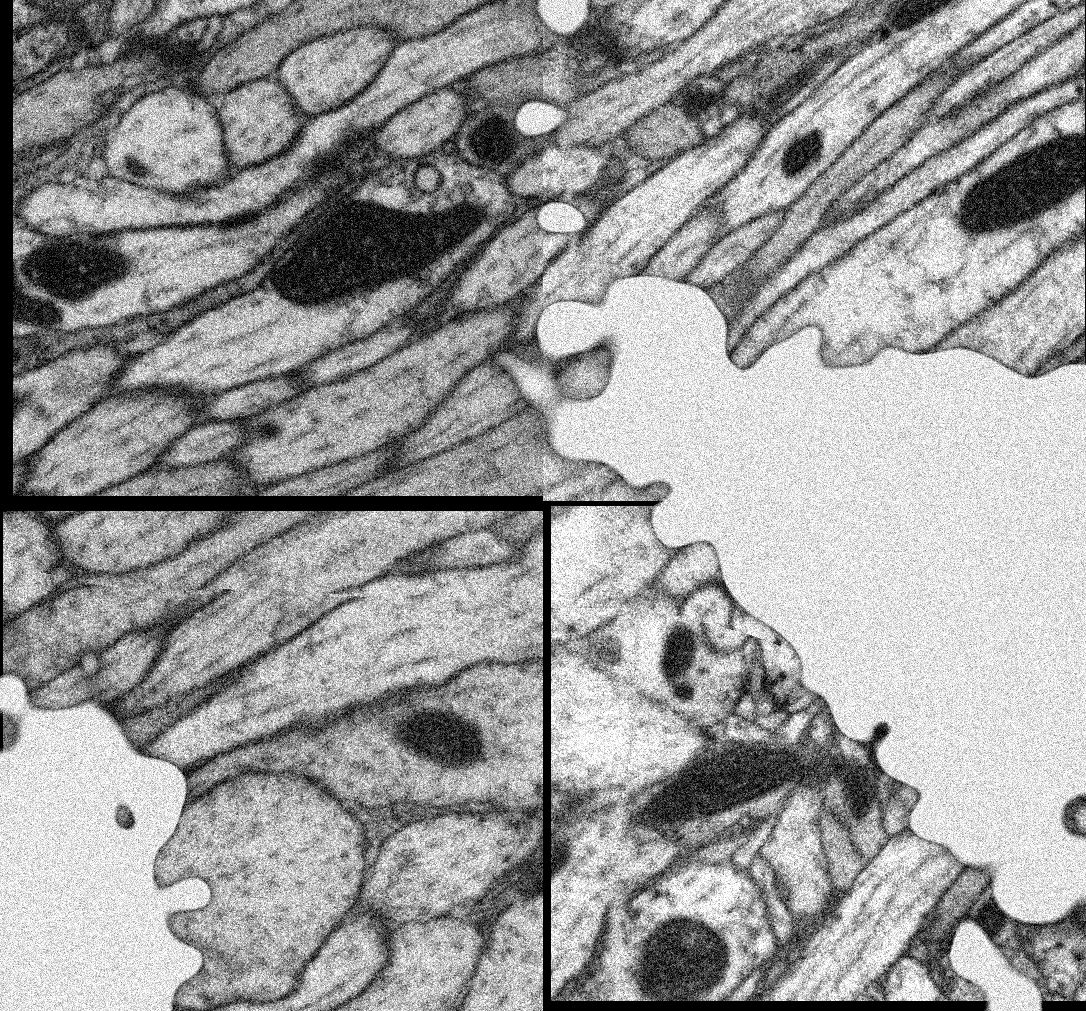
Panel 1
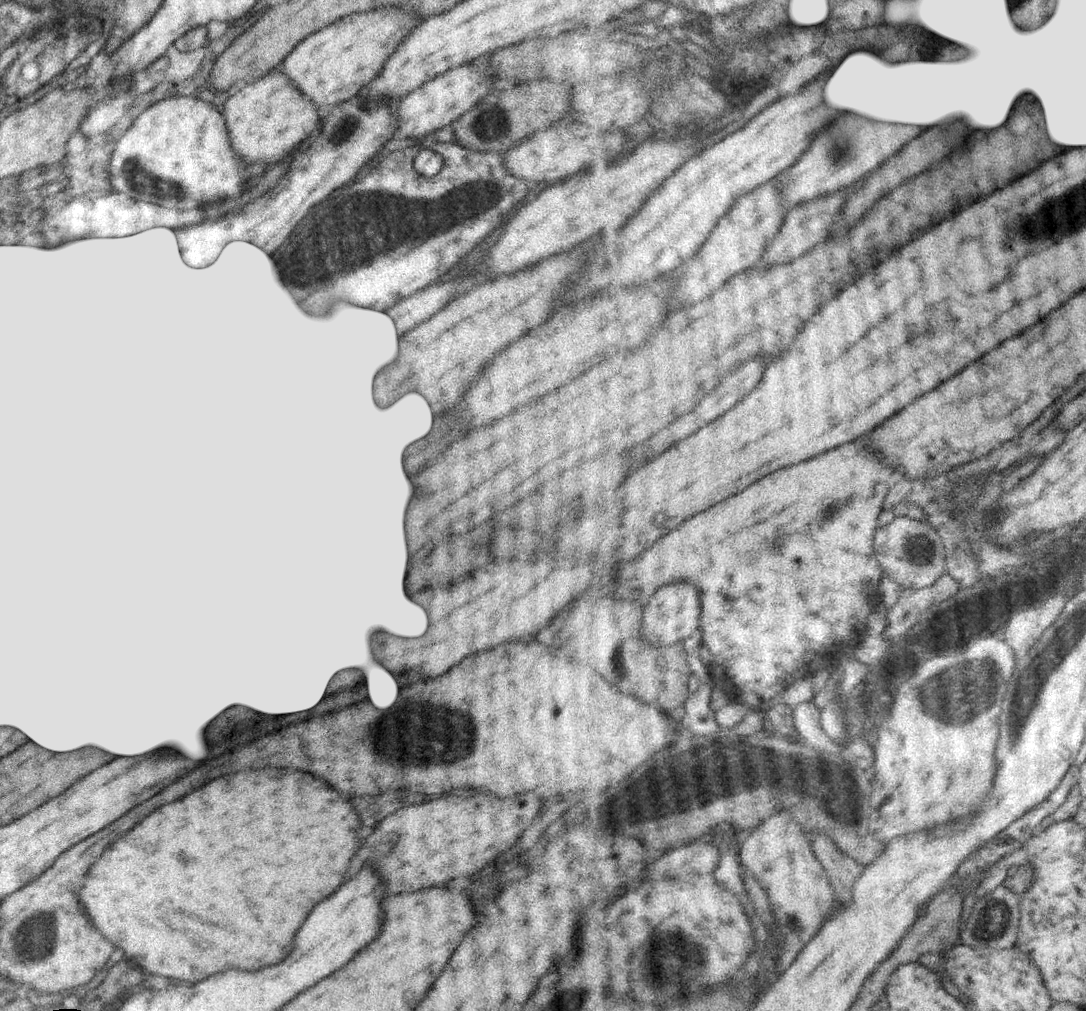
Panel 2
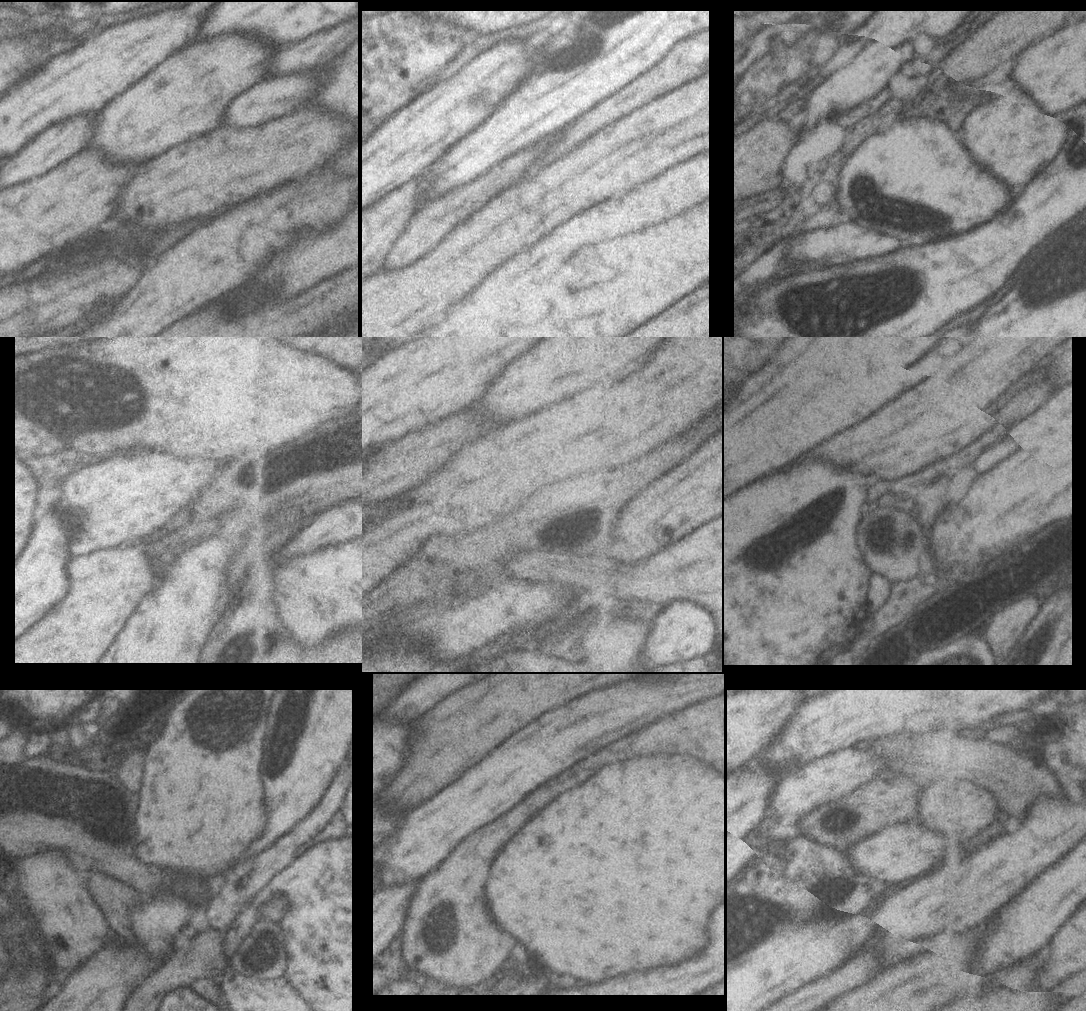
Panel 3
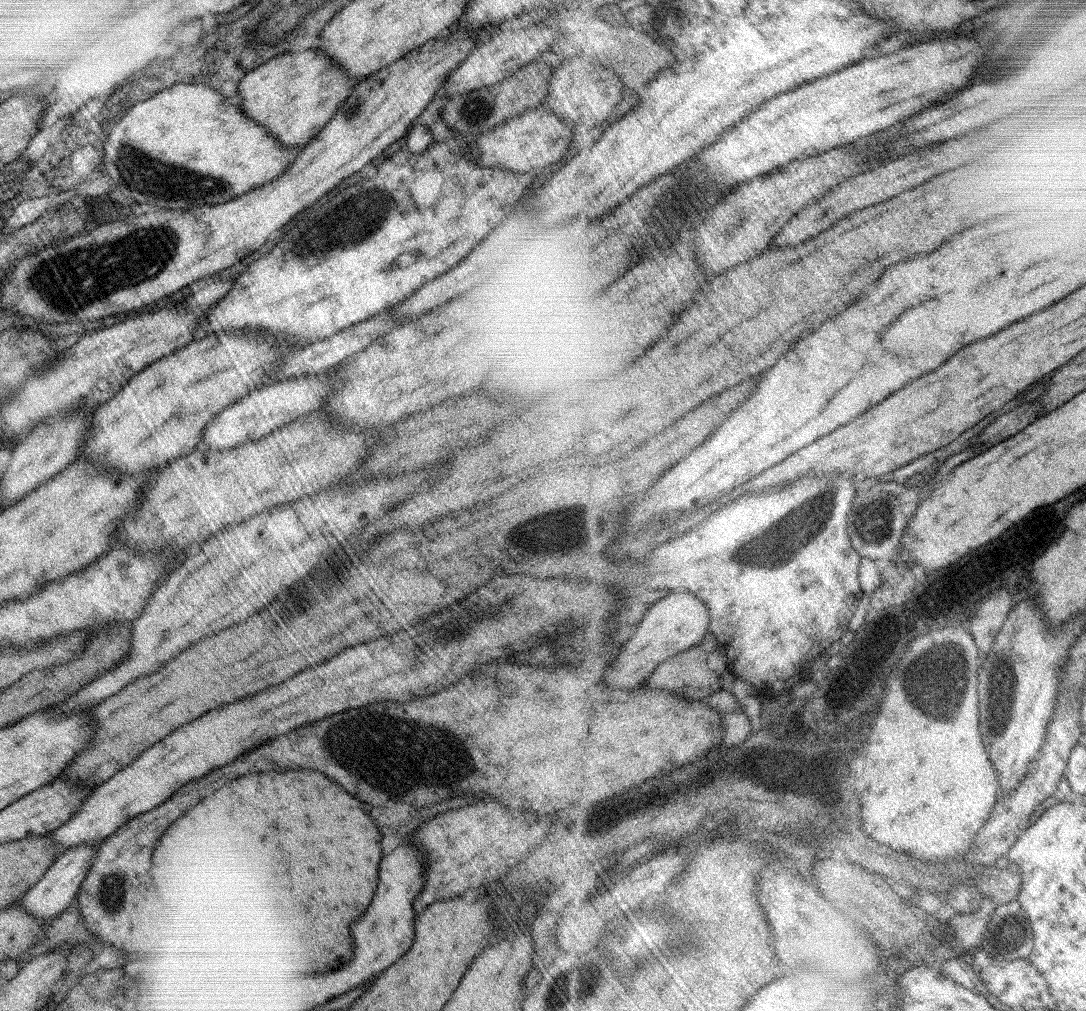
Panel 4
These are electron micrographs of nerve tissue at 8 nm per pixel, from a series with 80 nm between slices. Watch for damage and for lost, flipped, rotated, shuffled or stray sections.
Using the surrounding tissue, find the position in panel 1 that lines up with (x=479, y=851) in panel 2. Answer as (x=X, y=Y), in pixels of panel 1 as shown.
(x=496, y=869)

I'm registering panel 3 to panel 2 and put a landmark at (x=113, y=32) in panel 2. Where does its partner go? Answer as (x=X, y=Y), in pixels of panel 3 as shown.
(x=831, y=57)

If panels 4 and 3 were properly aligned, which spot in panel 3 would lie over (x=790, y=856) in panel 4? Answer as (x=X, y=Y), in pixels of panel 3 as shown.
(x=73, y=876)

